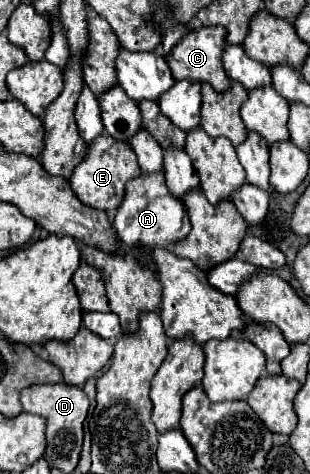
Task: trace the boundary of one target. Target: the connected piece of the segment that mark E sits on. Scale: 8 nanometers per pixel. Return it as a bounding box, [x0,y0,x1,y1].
[68,134,140,210]

